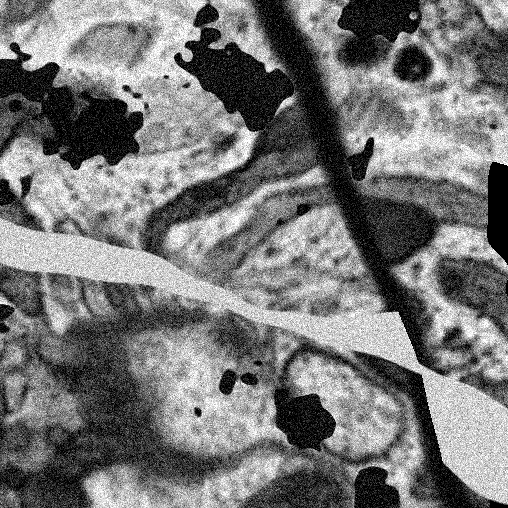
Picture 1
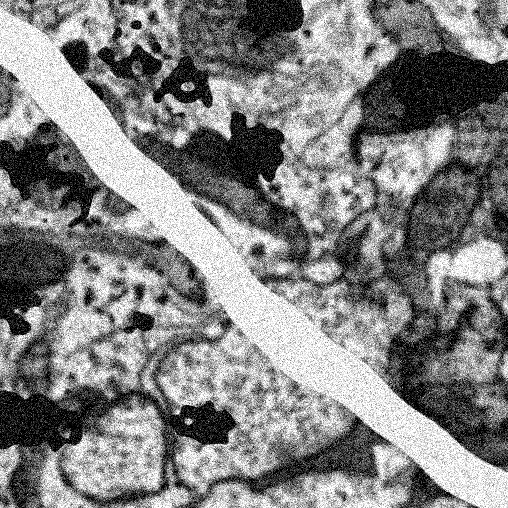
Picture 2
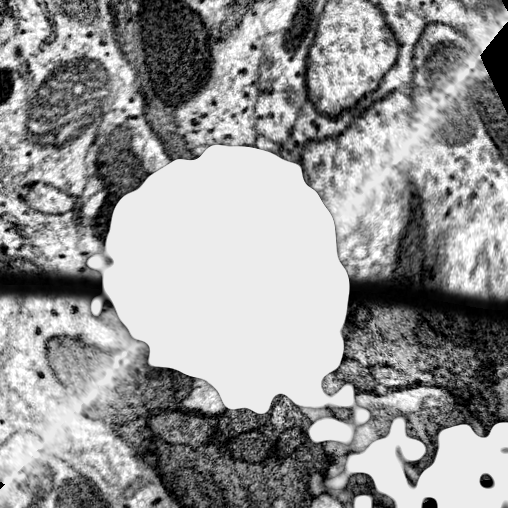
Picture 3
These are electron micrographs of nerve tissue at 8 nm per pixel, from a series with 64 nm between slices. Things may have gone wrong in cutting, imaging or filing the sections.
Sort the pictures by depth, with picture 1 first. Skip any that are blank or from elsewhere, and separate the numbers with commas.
1, 3, 2

